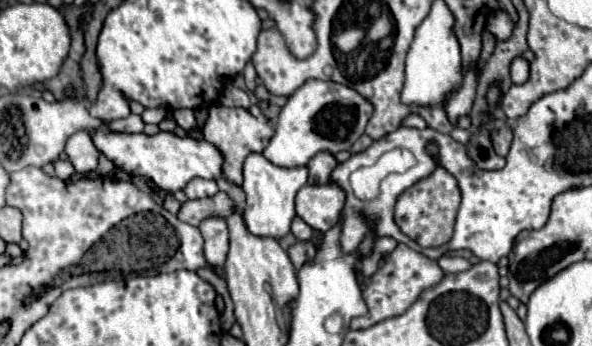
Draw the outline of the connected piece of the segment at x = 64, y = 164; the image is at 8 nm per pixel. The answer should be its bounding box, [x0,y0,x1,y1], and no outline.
[55,159,75,179]

